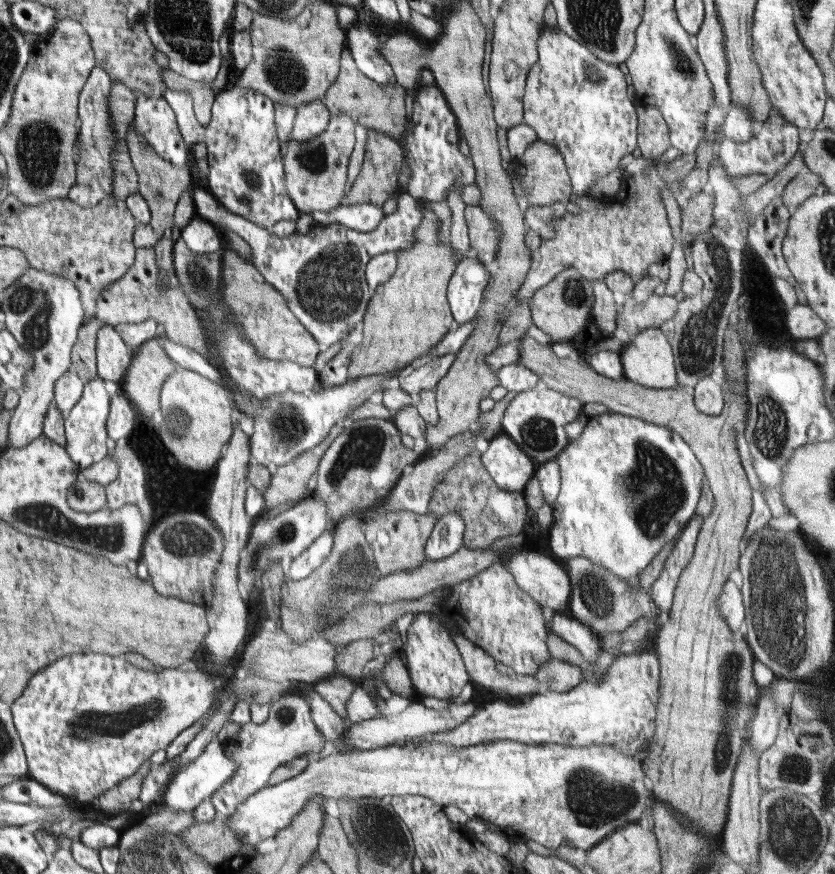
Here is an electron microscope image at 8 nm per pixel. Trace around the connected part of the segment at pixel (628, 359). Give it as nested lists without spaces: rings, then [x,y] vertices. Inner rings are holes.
[[[651,328],[640,331],[631,337],[632,341],[619,351],[622,358],[625,378],[630,381],[654,388],[666,390],[666,388],[680,388],[678,375],[676,375],[676,364],[674,363],[674,352],[670,347],[667,335],[660,328]]]

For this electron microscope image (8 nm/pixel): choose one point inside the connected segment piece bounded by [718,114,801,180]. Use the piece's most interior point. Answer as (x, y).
(776, 142)

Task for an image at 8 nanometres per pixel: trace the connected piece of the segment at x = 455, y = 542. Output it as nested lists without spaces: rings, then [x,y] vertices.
[[[456,511],[443,514],[432,529],[425,548],[425,560],[433,561],[452,556],[464,544],[464,517]]]

